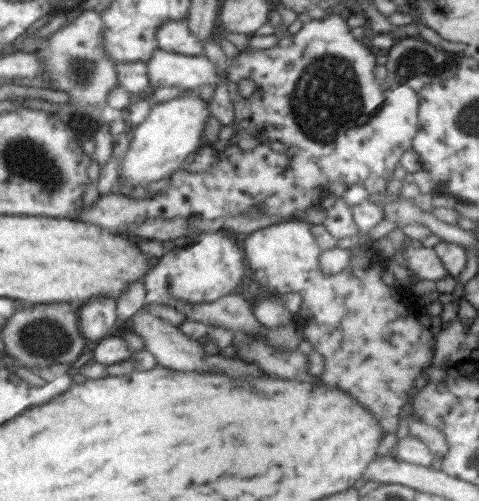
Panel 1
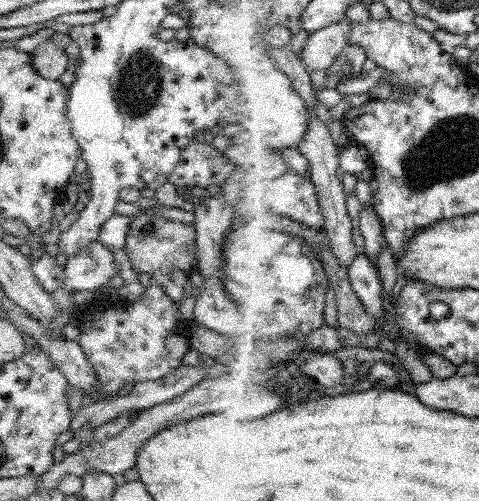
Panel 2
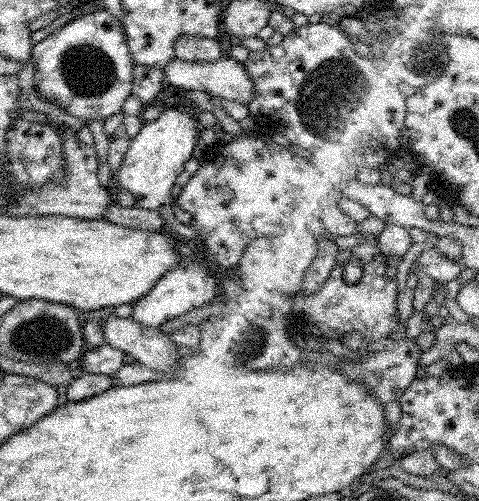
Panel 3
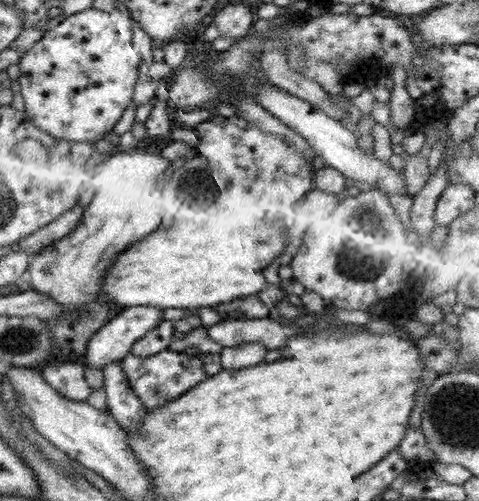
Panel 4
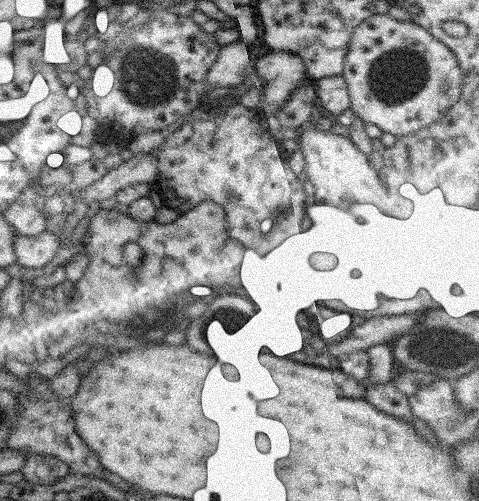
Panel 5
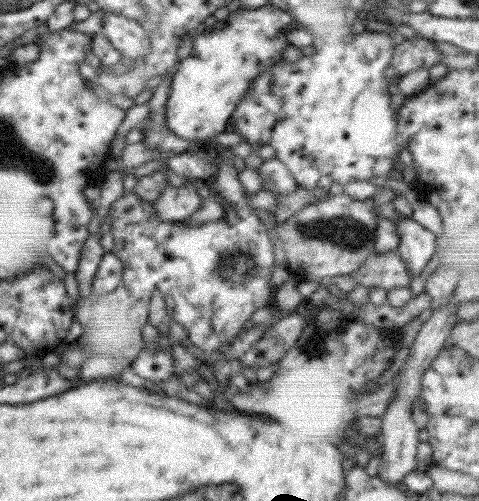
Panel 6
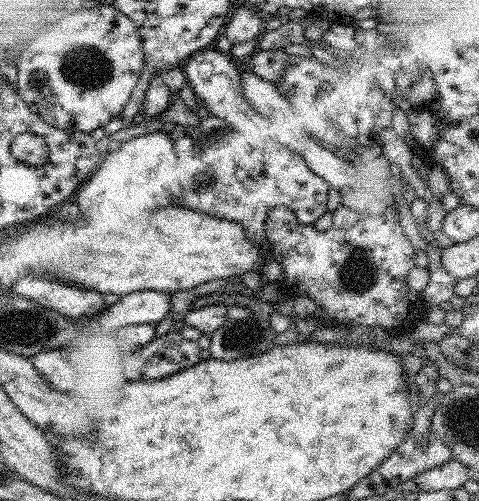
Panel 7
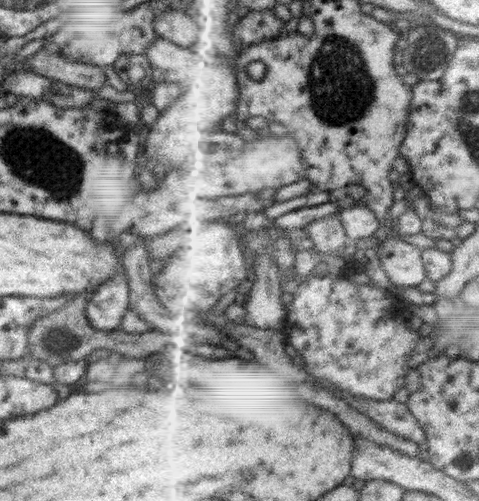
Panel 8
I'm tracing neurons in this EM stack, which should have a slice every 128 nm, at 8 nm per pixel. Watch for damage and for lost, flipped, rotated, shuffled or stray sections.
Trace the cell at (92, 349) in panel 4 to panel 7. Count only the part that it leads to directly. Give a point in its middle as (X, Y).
(136, 308)

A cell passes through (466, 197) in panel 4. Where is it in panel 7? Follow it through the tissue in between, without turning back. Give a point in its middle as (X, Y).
(463, 223)

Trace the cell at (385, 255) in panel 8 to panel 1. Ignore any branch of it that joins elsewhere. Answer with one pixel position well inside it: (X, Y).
(422, 261)

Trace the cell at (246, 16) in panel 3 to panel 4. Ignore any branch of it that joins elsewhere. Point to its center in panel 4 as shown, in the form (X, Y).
(234, 21)

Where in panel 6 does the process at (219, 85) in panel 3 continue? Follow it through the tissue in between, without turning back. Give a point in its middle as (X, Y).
(126, 36)

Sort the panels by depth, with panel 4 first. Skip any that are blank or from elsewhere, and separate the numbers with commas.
4, 7, 5, 3, 1, 8, 2, 6

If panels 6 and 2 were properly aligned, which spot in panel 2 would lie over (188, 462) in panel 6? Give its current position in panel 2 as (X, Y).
(302, 476)

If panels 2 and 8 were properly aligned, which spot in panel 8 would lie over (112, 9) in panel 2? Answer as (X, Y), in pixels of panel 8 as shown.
(366, 7)

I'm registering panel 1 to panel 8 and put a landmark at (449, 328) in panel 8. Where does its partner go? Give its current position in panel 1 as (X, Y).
(459, 328)

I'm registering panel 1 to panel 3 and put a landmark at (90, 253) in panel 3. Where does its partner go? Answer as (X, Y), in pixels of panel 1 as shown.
(84, 255)

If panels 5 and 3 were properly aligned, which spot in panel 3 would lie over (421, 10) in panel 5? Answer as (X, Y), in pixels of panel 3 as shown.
(63, 5)

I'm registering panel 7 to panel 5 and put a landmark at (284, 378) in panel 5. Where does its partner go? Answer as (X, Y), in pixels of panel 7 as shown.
(190, 386)

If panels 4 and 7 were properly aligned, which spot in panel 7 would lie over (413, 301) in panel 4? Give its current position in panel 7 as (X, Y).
(415, 304)

